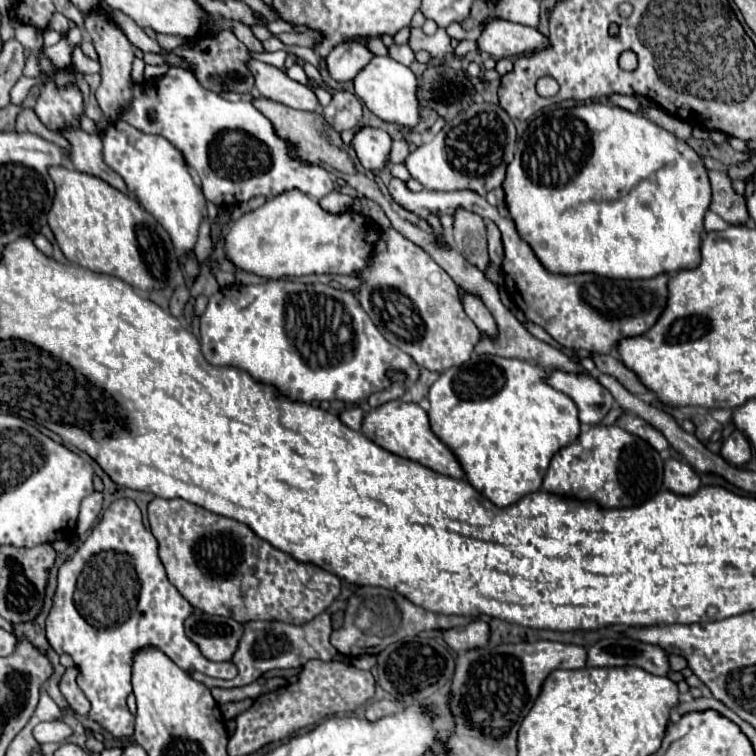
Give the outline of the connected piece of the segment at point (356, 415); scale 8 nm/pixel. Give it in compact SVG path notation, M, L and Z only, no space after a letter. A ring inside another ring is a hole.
M359 406L347 408L347 410L343 410L343 412L339 414L339 420L341 420L345 426L349 426L351 430L359 430L359 428L361 428L361 420L363 420L363 410L361 410Z

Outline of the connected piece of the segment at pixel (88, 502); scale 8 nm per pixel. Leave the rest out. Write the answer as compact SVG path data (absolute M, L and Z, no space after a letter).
M93 492L81 502L81 512L79 512L79 520L77 520L77 534L85 534L95 524L101 508L103 508L103 494L101 492Z

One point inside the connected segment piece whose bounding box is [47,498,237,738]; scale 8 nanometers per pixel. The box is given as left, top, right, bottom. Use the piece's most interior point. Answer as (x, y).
(113, 596)

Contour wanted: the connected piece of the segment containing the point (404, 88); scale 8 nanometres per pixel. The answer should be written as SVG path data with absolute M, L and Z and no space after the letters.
M373 56L371 62L365 68L361 68L361 72L353 78L353 86L355 94L363 100L363 104L379 118L399 124L403 128L411 128L419 122L419 106L415 94L417 78L407 66L393 60L391 56Z

